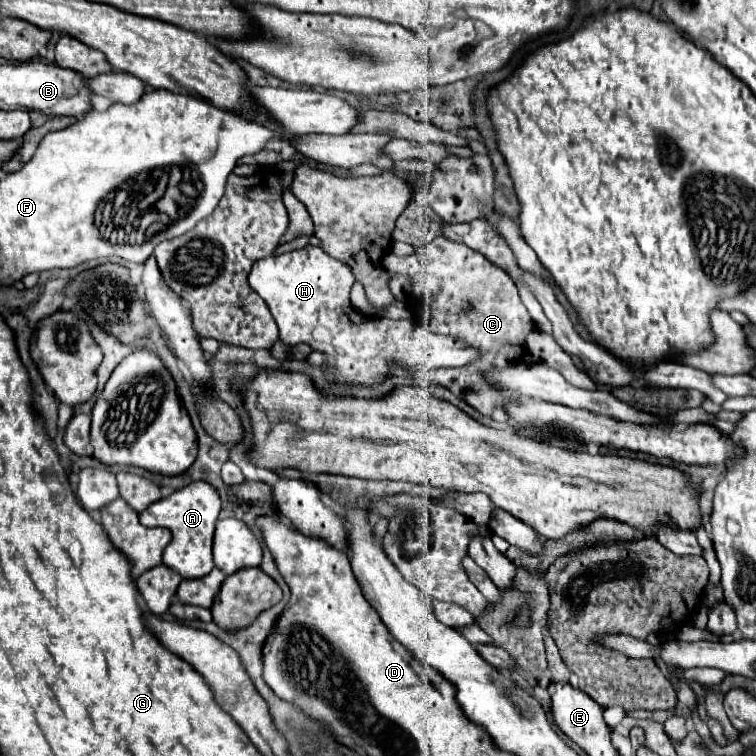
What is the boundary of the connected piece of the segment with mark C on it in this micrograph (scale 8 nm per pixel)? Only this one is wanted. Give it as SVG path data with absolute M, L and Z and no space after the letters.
M437 237L427 247L415 249L415 253L409 257L387 253L383 257L383 265L385 269L401 273L411 281L411 295L425 311L419 321L429 331L453 335L479 349L481 357L475 363L467 363L451 371L437 371L437 385L451 389L459 399L463 399L481 415L493 417L497 409L505 411L505 405L515 399L513 391L495 387L495 381L485 375L489 369L503 369L513 363L541 363L557 369L575 387L595 389L595 383L573 363L573 359L555 343L551 335L535 331L537 327L527 315L527 309L523 307L511 277L503 269L489 263L481 253L471 251L463 243Z

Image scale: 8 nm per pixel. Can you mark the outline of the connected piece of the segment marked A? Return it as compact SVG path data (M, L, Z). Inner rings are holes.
M195 481L183 489L177 489L169 497L151 503L145 511L139 513L139 519L141 525L145 527L169 529L173 539L163 551L163 563L175 569L179 575L183 575L183 579L199 579L211 573L211 569L215 567L211 547L213 547L213 531L219 511L221 511L221 499L215 487L205 481Z

